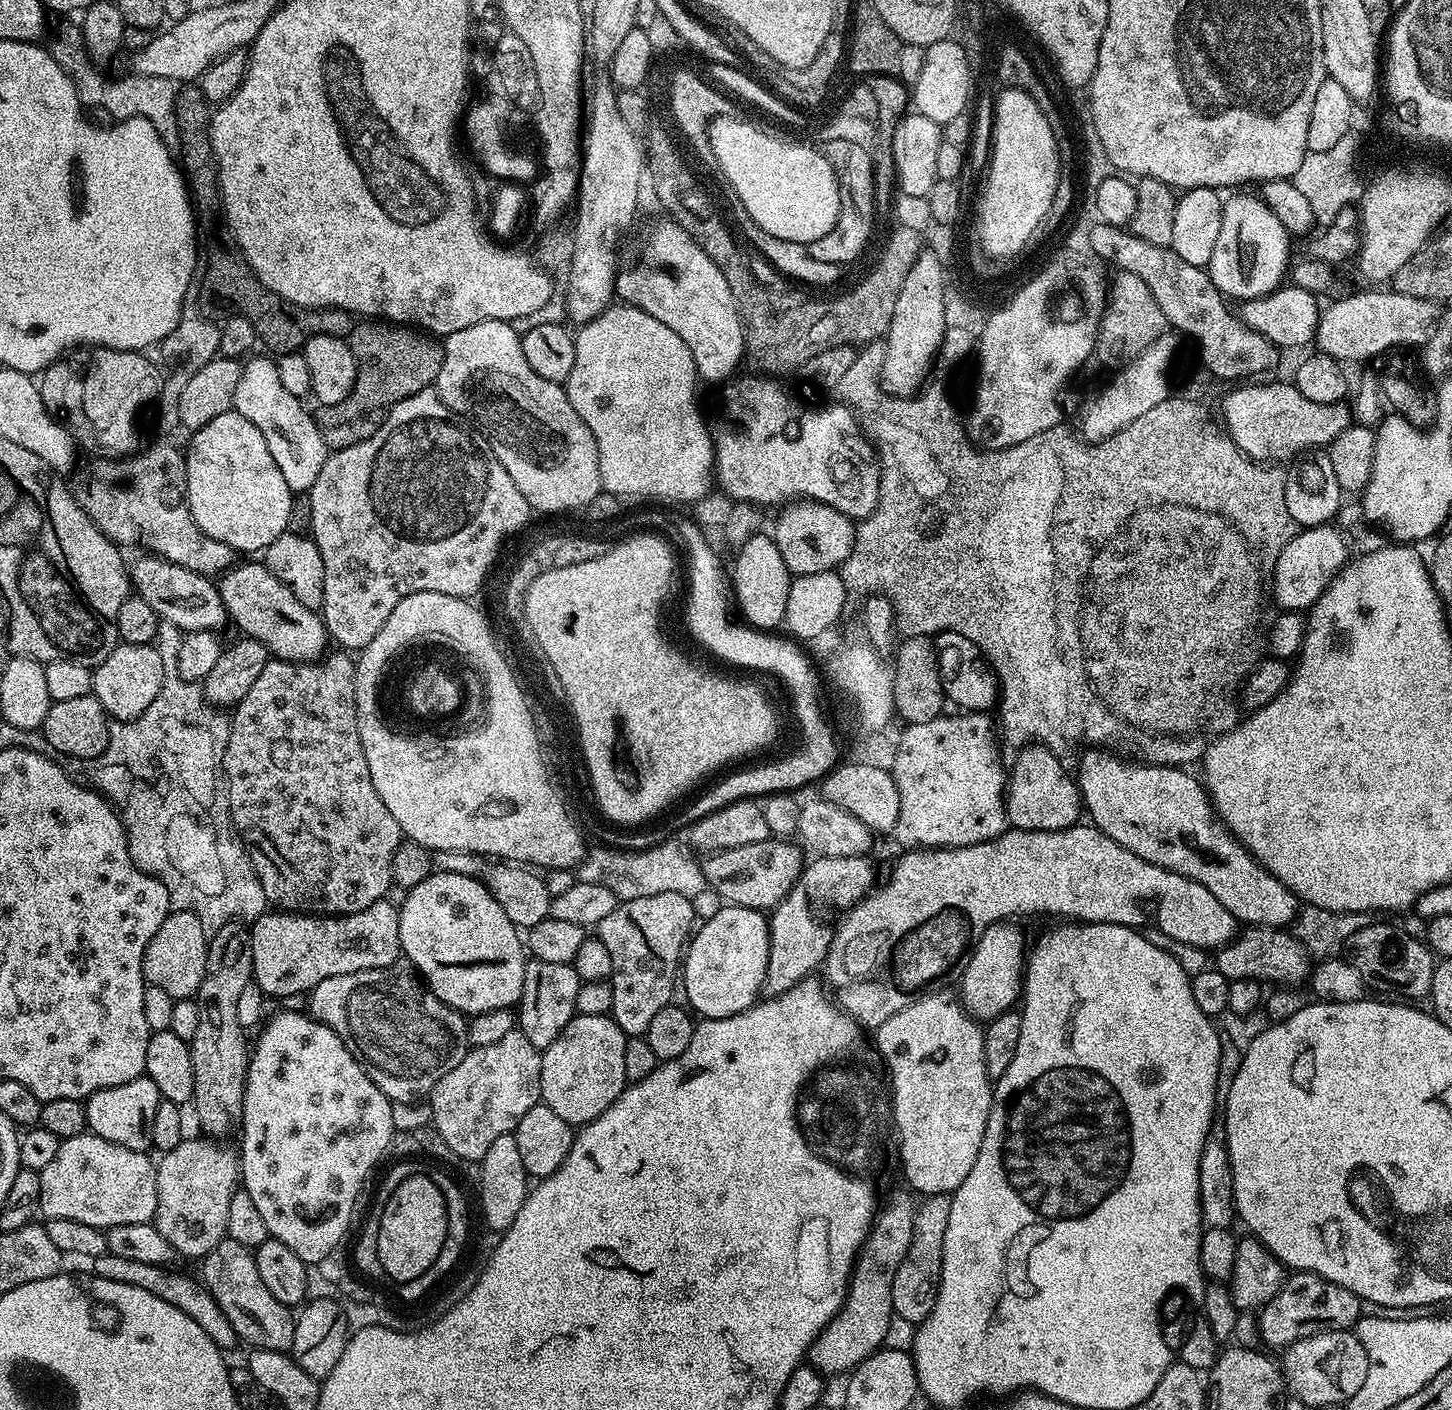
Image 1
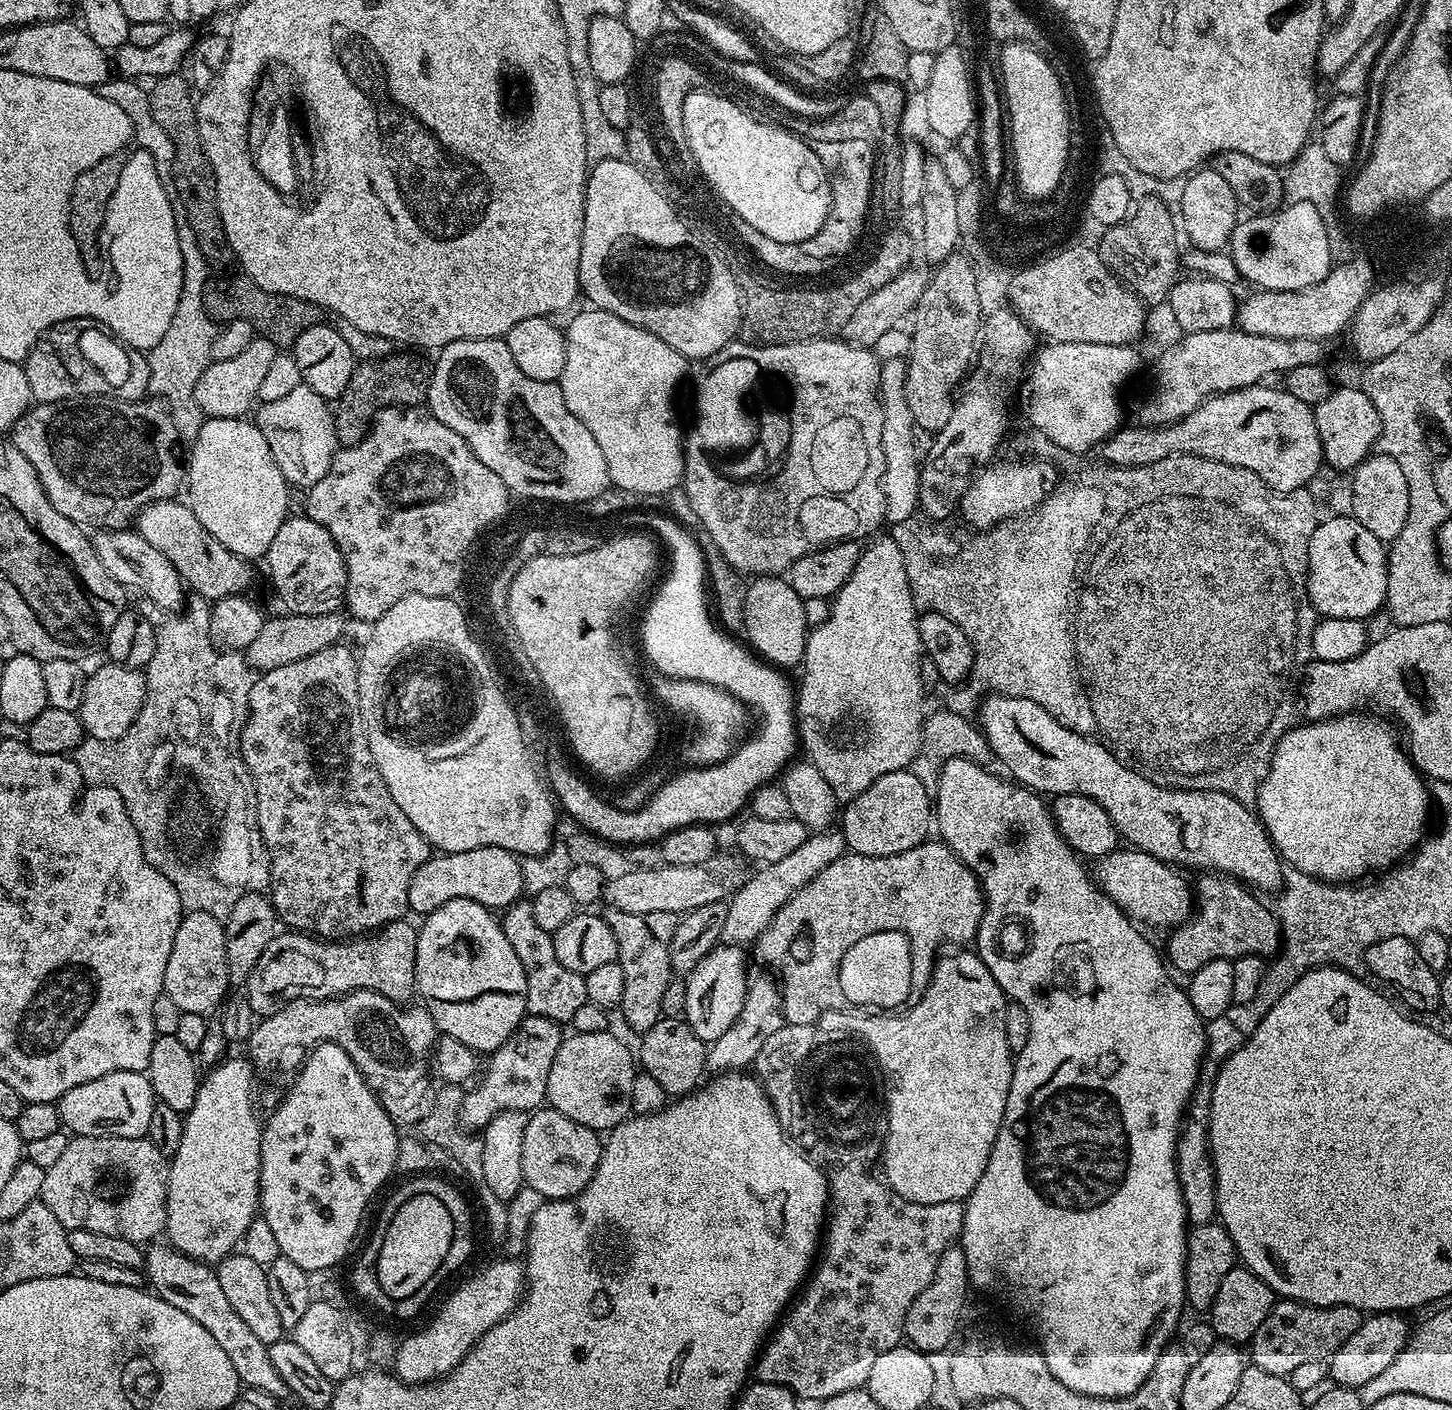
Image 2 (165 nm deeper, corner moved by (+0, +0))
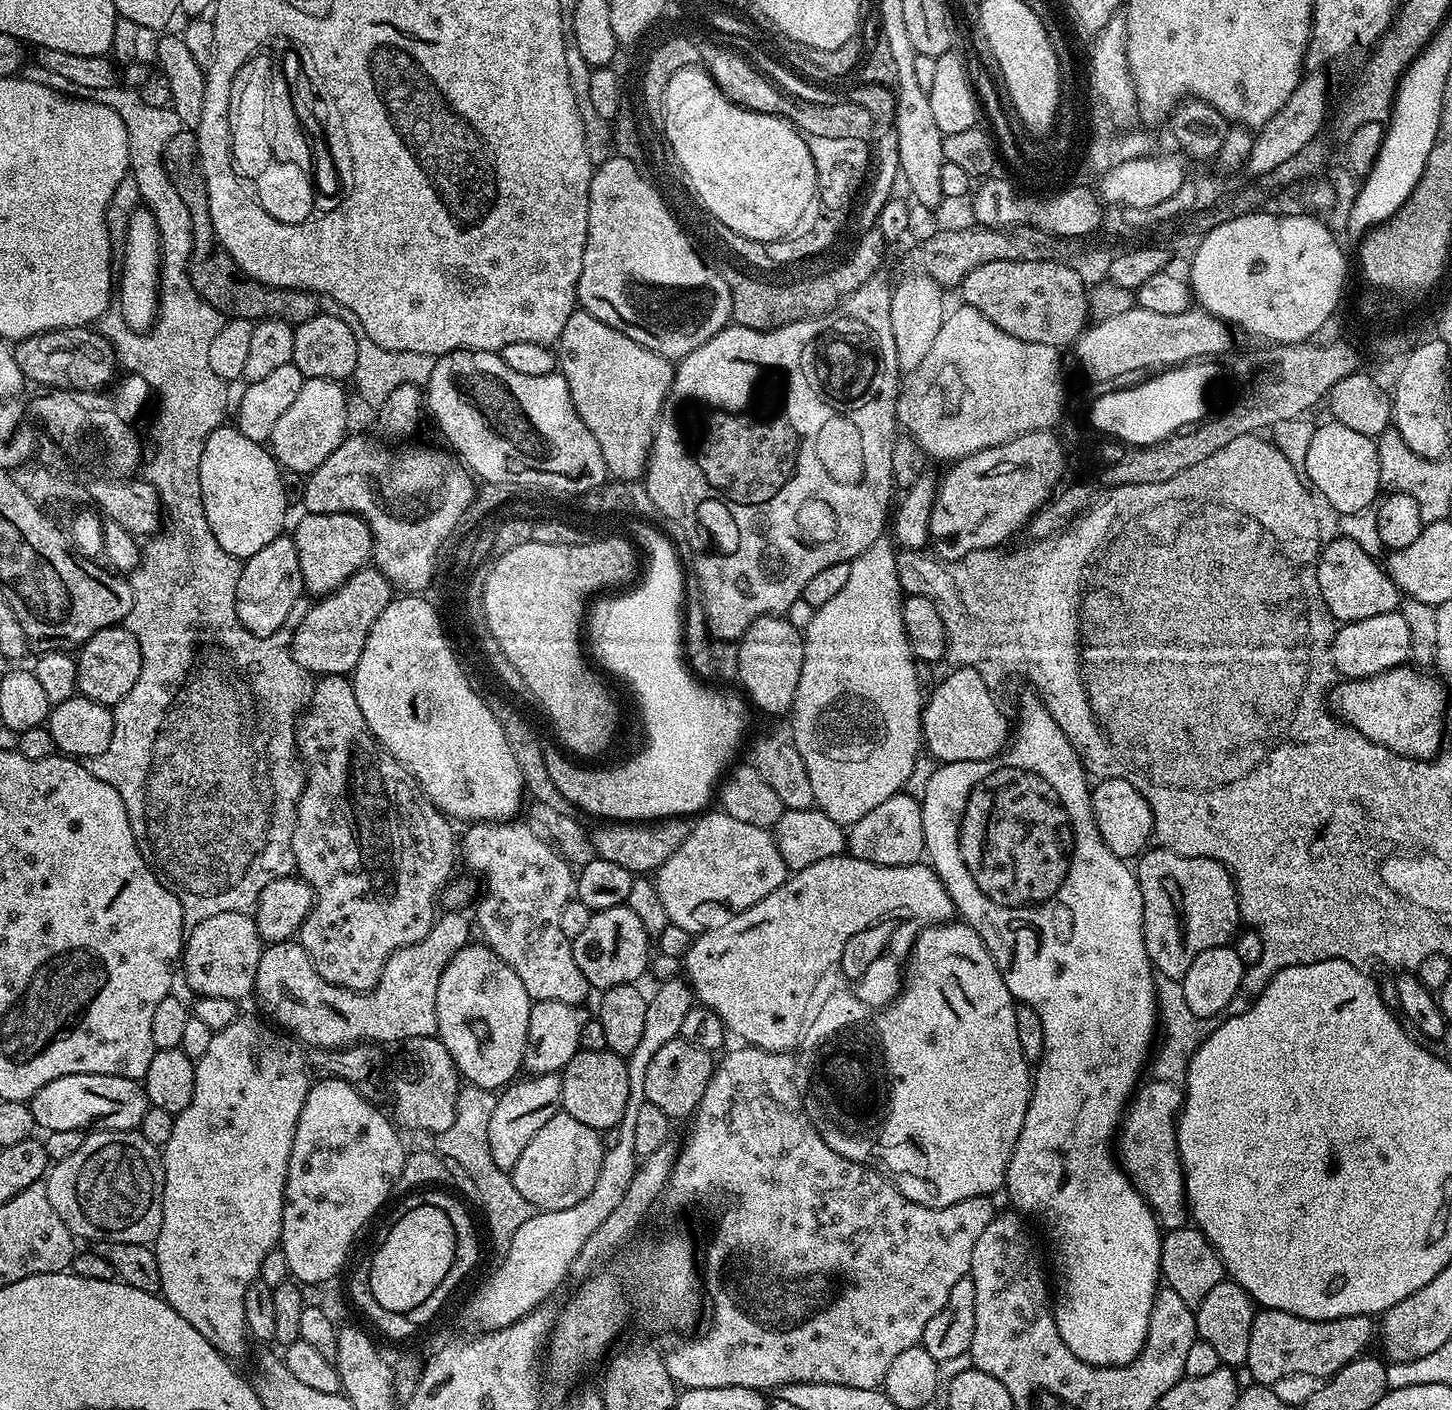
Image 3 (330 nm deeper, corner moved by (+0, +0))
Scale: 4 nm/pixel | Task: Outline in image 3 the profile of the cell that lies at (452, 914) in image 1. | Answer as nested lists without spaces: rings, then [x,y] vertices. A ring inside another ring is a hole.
[[[470,942],[456,952],[446,970],[442,970],[442,978],[438,982],[435,1031],[446,1050],[450,1050],[450,1058],[454,1058],[457,1072],[467,1083],[479,1088],[500,1090],[517,1079],[524,1062],[533,1003],[518,974],[514,974],[514,970],[510,970],[502,958],[495,956],[487,944]]]

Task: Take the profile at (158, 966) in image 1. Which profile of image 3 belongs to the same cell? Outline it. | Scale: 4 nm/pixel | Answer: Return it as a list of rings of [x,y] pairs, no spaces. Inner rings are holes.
[[[227,912],[214,914],[214,918],[195,921],[191,925],[184,941],[182,953],[182,976],[190,987],[196,991],[197,997],[209,996],[210,998],[230,998],[243,1001],[243,996],[251,997],[256,987],[256,971],[260,961],[262,941],[256,929],[255,919],[247,912]]]

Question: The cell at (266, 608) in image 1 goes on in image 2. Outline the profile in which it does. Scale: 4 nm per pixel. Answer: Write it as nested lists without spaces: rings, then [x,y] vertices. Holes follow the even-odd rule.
[[[179,499],[153,500],[140,509],[135,521],[135,531],[139,532],[150,546],[155,546],[165,558],[170,558],[170,566],[178,570],[181,580],[195,595],[215,602],[227,596],[238,596],[249,591],[252,584],[252,567],[243,556],[236,556],[198,518],[191,507]]]

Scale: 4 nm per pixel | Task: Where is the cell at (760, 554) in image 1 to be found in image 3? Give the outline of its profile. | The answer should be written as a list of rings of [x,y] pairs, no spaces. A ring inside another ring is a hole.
[[[783,615],[759,616],[744,631],[738,641],[738,684],[744,687],[743,695],[753,709],[761,708],[772,716],[791,713],[794,690],[798,690],[798,678],[802,674],[804,638],[799,627],[795,628]]]

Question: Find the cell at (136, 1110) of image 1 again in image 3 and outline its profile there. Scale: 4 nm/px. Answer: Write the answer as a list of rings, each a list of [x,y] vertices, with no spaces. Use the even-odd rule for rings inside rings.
[[[66,1074],[62,1078],[54,1078],[54,1082],[46,1082],[38,1094],[34,1094],[30,1101],[37,1129],[45,1133],[54,1130],[103,1130],[106,1132],[130,1132],[139,1129],[142,1114],[150,1107],[148,1095],[144,1093],[141,1081],[122,1078],[121,1076],[107,1076],[106,1074]]]

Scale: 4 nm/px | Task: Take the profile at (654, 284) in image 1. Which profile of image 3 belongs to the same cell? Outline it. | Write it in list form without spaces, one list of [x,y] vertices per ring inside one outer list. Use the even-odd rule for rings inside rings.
[[[617,154],[608,156],[593,171],[590,182],[590,206],[588,207],[588,237],[582,258],[582,274],[578,278],[578,286],[576,287],[576,299],[579,307],[594,318],[598,318],[598,322],[606,322],[606,326],[614,326],[614,330],[626,334],[626,338],[634,338],[634,342],[646,346],[646,350],[654,350],[654,354],[662,354],[670,361],[679,362],[683,360],[686,354],[698,350],[698,346],[702,346],[702,342],[714,338],[714,334],[718,334],[724,328],[729,327],[732,320],[732,299],[727,282],[718,274],[713,275],[712,272],[709,272],[708,265],[700,264],[693,248],[690,248],[689,243],[685,241],[685,234],[680,235],[680,232],[677,232],[681,221],[672,217],[672,212],[667,207],[669,205],[666,203],[665,197],[657,193],[650,182],[638,174],[635,166],[622,156]]]

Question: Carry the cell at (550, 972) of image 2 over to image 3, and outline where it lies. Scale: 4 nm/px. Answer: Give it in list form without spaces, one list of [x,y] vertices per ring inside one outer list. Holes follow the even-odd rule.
[[[513,818],[469,823],[465,827],[468,829],[464,832],[464,840],[462,836],[459,841],[458,856],[462,864],[464,860],[465,866],[473,872],[473,877],[484,876],[488,883],[484,888],[484,897],[476,908],[475,923],[479,931],[480,928],[484,931],[483,943],[491,948],[495,956],[502,958],[502,962],[506,962],[514,974],[518,974],[518,979],[522,986],[526,986],[526,994],[532,1001],[583,1005],[583,1000],[590,993],[590,985],[586,982],[586,974],[578,970],[578,962],[574,962],[572,953],[572,941],[562,934],[560,925],[562,906],[566,906],[566,902],[574,896],[573,867],[547,839],[540,840],[541,833],[531,823],[519,824],[518,821]]]

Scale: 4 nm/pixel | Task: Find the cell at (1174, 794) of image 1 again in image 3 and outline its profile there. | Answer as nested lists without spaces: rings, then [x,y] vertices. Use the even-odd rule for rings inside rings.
[[[956,666],[951,671],[944,681],[941,679],[931,689],[932,697],[929,700],[927,697],[922,704],[920,730],[927,755],[929,752],[940,764],[988,760],[1000,755],[1010,740],[1010,720],[1008,724],[1007,718],[1000,713],[1000,708],[988,689],[991,688],[989,681],[973,668]]]

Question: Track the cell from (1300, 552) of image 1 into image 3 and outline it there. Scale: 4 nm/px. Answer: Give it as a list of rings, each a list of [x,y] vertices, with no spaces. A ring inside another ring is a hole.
[[[1346,536],[1329,539],[1323,545],[1316,569],[1322,598],[1332,619],[1337,622],[1374,618],[1374,614],[1395,612],[1401,607],[1402,593],[1388,576],[1385,565],[1366,554],[1358,542]]]

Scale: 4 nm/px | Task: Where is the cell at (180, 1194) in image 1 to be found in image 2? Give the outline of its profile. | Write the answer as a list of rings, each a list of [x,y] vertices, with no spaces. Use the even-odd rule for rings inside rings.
[[[363,988],[357,992],[346,992],[343,996],[333,996],[327,1000],[292,1000],[289,1004],[284,1005],[283,1008],[279,1008],[273,1016],[263,1017],[257,1023],[254,1034],[250,1034],[250,1038],[246,1041],[246,1051],[247,1059],[250,1061],[253,1069],[257,1073],[260,1072],[264,1075],[264,1080],[266,1083],[272,1087],[272,1092],[276,1095],[276,1098],[283,1097],[284,1093],[288,1091],[288,1085],[290,1083],[290,1077],[299,1069],[300,1065],[304,1063],[304,1057],[312,1051],[313,1048],[318,1044],[337,1044],[342,1046],[342,1050],[346,1050],[346,1054],[350,1054],[350,1058],[354,1062],[354,1066],[358,1066],[358,1070],[364,1076],[364,1079],[367,1080],[368,1085],[372,1087],[372,1091],[376,1093],[380,1098],[380,1105],[388,1111],[388,1115],[393,1118],[401,1118],[400,1116],[408,1116],[420,1103],[424,1100],[424,1091],[428,1088],[428,1072],[430,1076],[430,1065],[434,1060],[434,1053],[436,1050],[436,1041],[438,1039],[438,1033],[436,1030],[436,1024],[430,1018],[427,1007],[419,1006],[420,1008],[408,1008],[412,1006],[401,1007],[397,1001],[386,998],[382,994],[377,992],[371,992]]]

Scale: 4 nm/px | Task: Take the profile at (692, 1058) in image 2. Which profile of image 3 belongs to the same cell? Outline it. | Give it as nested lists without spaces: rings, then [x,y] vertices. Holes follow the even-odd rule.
[[[683,1038],[666,1042],[652,1058],[646,1069],[645,1098],[647,1103],[658,1106],[662,1114],[670,1118],[691,1117],[706,1094],[706,1086],[712,1077],[713,1057],[698,1046],[690,1046]]]

